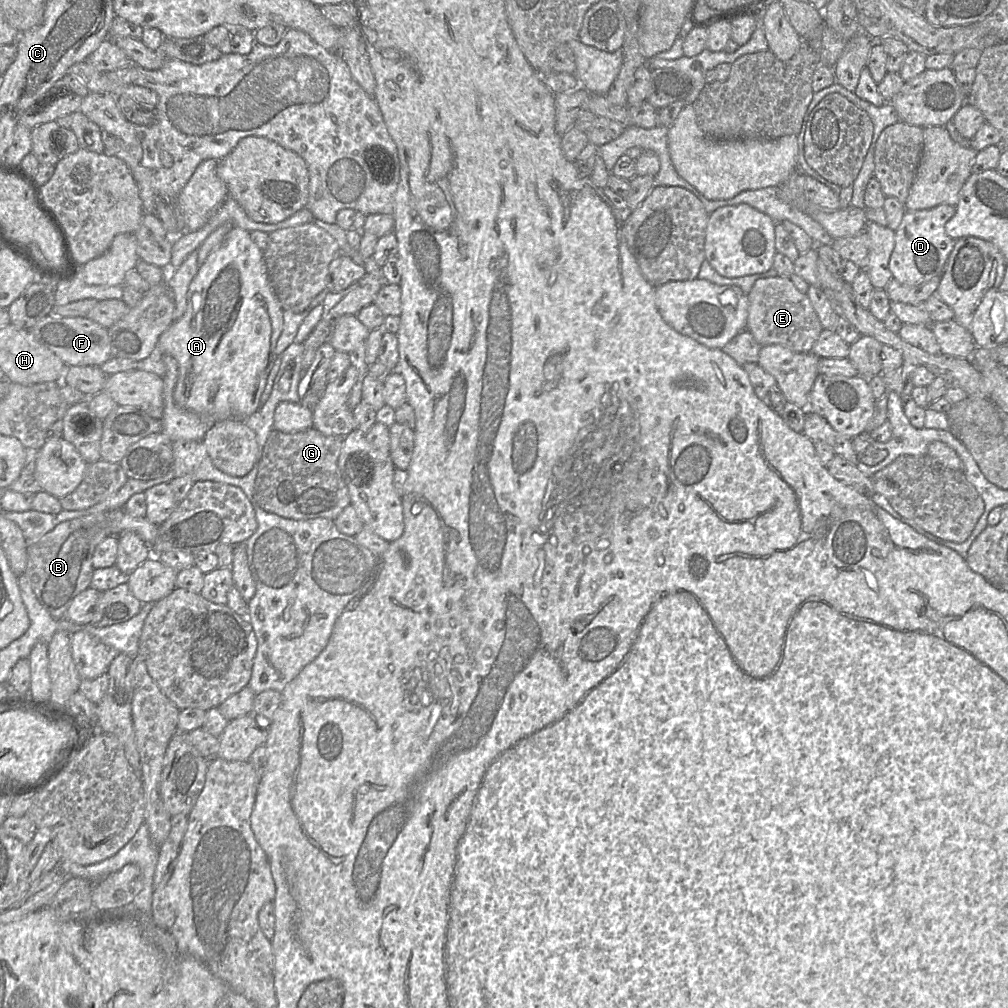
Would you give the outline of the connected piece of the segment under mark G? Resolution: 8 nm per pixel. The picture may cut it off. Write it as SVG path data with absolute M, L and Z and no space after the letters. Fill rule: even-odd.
M315 428L292 433L271 431L257 463L254 492L257 504L288 519L337 518L351 504L348 486L338 466L344 437L326 436Z

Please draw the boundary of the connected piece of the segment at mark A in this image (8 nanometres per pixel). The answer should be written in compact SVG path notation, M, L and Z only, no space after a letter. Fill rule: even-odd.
M234 226L223 241L212 250L203 264L199 266L197 274L189 285L185 313L179 319L173 321L158 339L157 347L164 354L172 356L178 365L178 377L173 390L175 403L180 407L209 418L215 423L228 419L242 420L257 411L261 394L264 391L269 372L274 364L276 343L283 328L283 310L269 281L263 251L254 243L250 232Z

